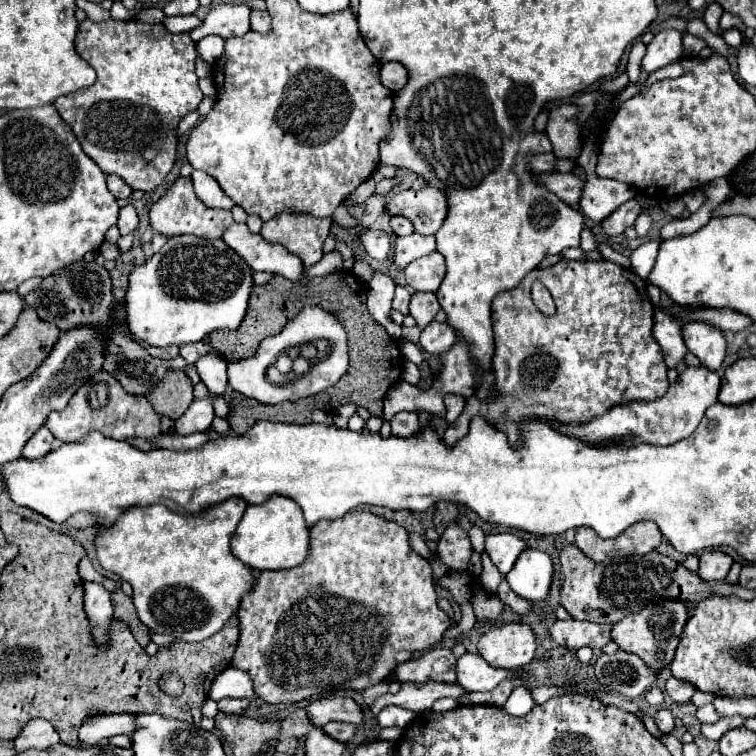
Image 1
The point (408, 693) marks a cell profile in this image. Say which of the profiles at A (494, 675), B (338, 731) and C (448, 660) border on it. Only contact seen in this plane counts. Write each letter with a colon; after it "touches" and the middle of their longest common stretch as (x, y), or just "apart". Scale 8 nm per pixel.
A: touches (461, 686)
B: apart
C: touches (429, 680)

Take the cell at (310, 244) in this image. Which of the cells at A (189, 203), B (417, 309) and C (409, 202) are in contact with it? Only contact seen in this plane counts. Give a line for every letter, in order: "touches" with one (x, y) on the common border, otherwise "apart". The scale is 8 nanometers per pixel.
A: apart
B: apart
C: apart

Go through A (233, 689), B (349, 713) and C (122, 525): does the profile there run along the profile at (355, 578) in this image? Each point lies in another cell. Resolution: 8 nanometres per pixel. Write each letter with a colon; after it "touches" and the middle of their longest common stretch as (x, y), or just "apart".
A: touches (249, 675)
B: touches (314, 697)
C: touches (245, 594)

